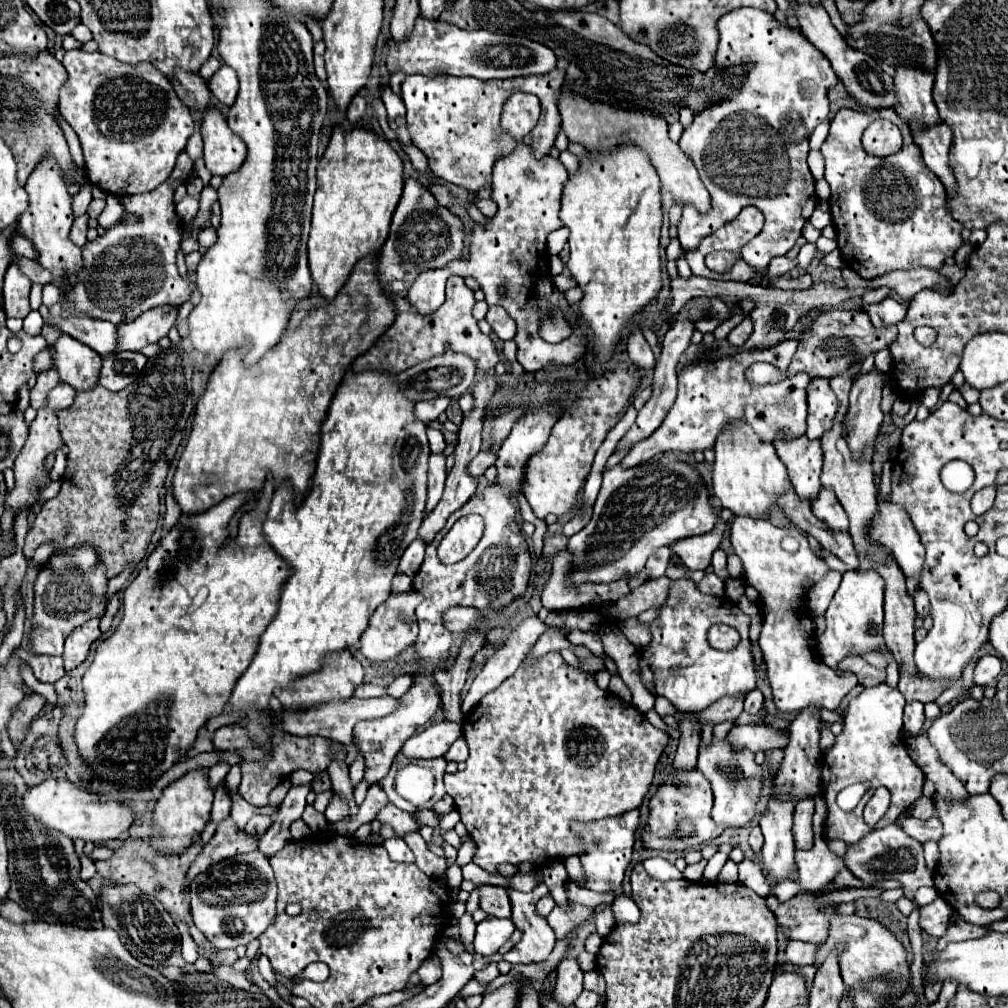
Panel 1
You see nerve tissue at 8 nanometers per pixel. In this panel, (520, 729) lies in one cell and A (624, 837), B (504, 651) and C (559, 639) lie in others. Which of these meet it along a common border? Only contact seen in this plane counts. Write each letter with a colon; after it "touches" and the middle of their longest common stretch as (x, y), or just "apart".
A: touches (593, 820)
B: touches (493, 689)
C: touches (540, 657)

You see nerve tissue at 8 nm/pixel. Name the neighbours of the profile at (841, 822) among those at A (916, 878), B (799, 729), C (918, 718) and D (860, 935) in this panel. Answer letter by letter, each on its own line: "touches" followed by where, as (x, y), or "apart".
A: touches (860, 839)
B: touches (820, 774)
C: touches (902, 716)
D: apart

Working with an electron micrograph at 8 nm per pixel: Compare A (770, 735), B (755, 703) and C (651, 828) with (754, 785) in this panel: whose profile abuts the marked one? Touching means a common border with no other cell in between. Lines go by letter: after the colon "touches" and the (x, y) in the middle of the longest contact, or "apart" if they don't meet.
A: touches (740, 749)
B: apart
C: touches (713, 798)

